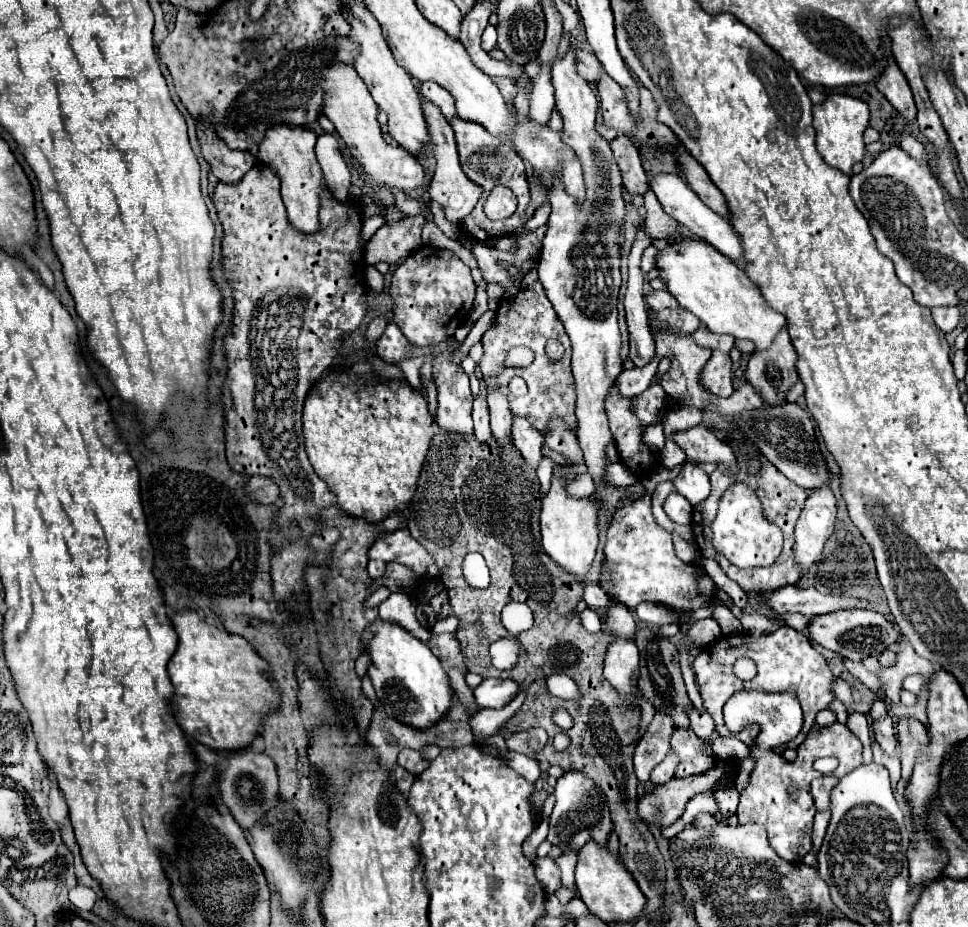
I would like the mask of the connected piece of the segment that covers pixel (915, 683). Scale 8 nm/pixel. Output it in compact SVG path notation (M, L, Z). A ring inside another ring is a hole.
M909 675L909 677L905 677L905 681L903 681L903 689L911 691L911 693L915 693L915 695L921 691L921 687L923 687L923 677L921 677L921 675Z

